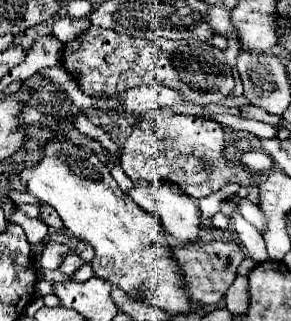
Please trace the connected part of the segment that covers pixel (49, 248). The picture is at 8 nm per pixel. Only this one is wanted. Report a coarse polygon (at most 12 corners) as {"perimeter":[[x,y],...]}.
{"perimeter":[[48,242],[40,256],[40,266],[56,270],[70,248]]}

